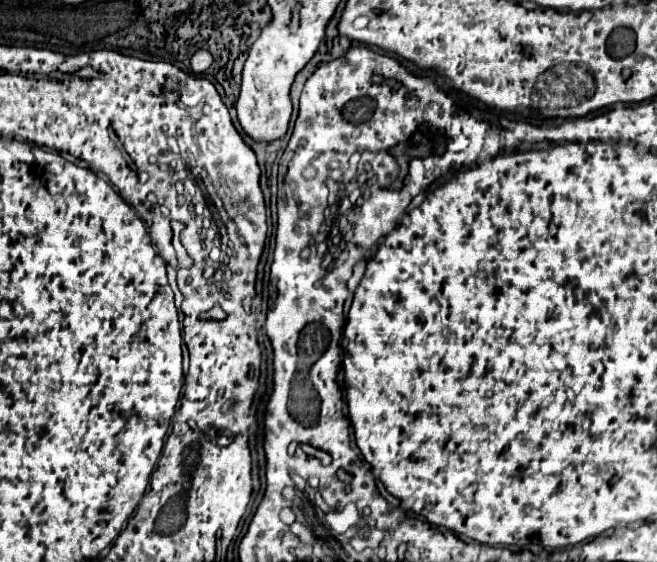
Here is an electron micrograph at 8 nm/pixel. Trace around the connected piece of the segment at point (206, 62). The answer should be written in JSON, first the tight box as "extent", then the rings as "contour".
{"extent":[191,49,213,73],"contour":[[[205,49],[195,51],[193,57],[191,57],[191,69],[193,69],[193,73],[205,73],[209,69],[211,61],[213,61],[213,57],[211,57],[209,51],[205,51]]]}

